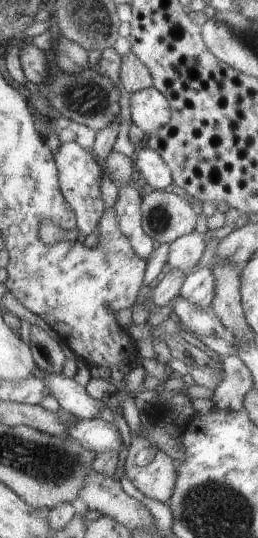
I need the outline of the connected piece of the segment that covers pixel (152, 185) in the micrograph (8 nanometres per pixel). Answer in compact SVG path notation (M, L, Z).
M144 143L136 147L134 157L137 176L141 180L144 189L155 190L170 188L173 184L173 176L163 158Z

